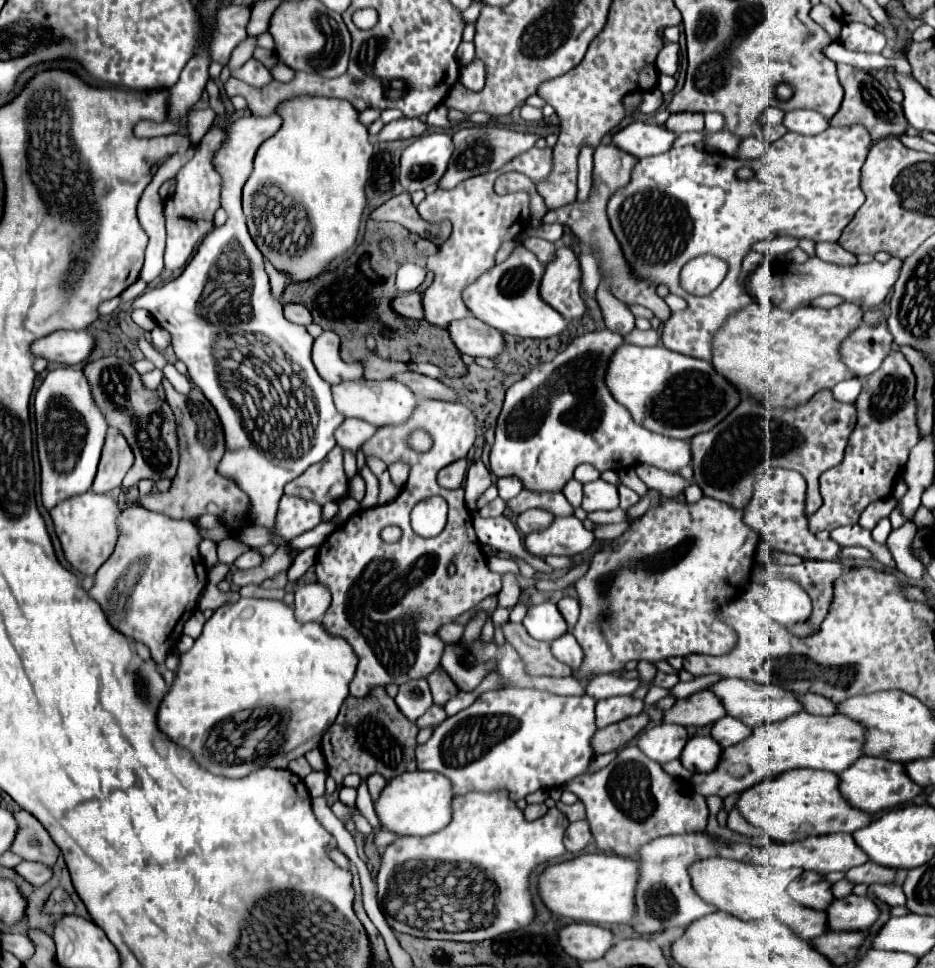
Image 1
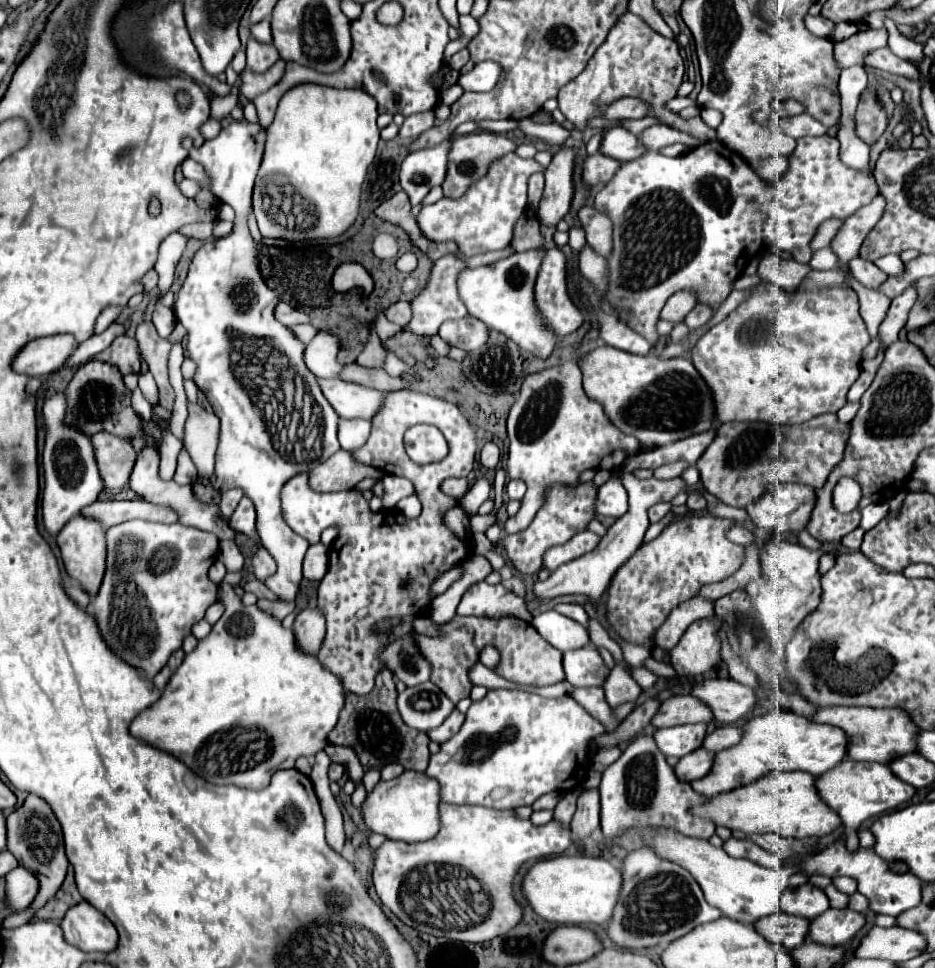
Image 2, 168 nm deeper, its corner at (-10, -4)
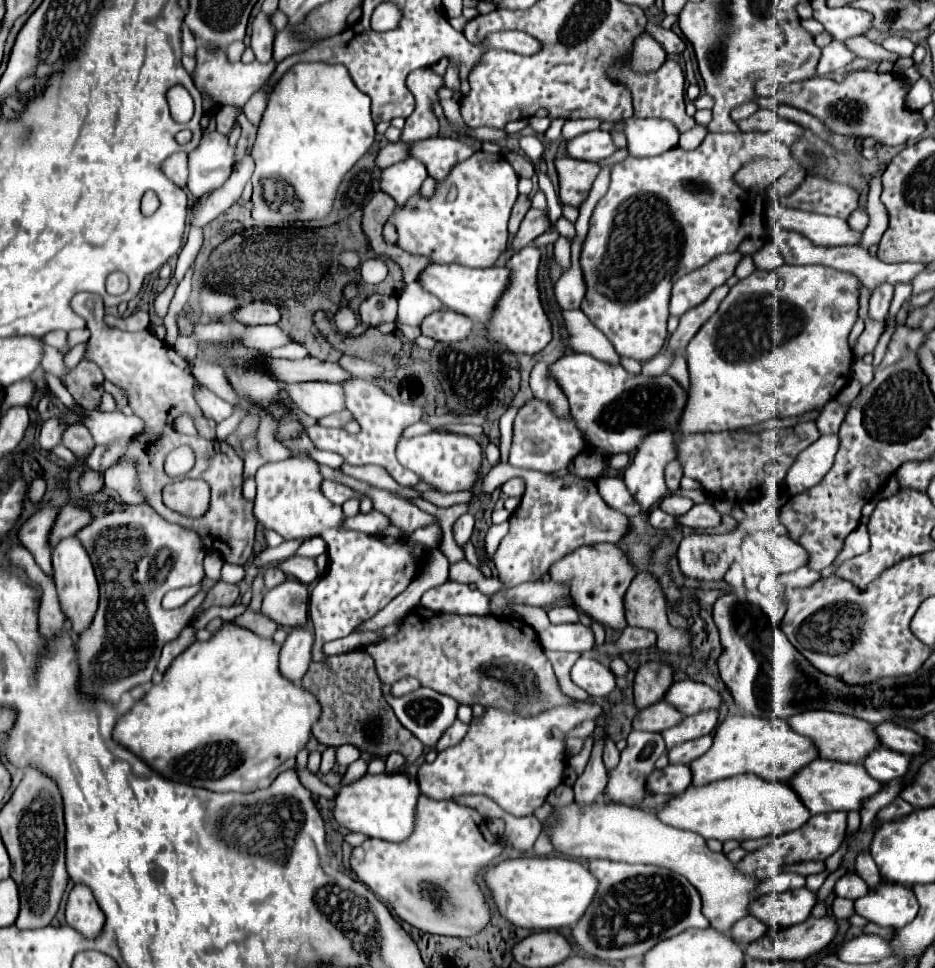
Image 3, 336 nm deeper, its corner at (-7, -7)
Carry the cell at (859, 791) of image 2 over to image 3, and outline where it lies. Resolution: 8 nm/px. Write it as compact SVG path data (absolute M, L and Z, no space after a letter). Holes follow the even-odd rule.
M819 758L807 772L799 772L795 780L795 790L803 796L803 804L807 804L811 814L825 814L825 812L853 812L861 810L863 804L879 794L883 790L883 784L877 782L867 774L863 764L845 764L845 762L835 762L835 760L825 760Z

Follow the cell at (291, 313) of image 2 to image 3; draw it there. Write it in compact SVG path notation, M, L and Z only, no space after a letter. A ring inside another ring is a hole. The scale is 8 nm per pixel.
M251 302L249 306L243 306L241 312L235 312L237 320L247 324L277 324L281 322L279 308L267 302Z

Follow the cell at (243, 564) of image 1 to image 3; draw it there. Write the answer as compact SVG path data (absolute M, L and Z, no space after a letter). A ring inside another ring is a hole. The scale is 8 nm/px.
M275 566L261 568L261 574L263 574L263 580L265 580L265 588L267 590L271 590L275 584L281 584L285 580L285 574L279 568L275 568Z

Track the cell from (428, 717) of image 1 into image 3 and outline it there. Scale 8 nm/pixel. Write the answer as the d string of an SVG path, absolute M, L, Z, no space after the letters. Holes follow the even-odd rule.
M455 720L445 732L443 736L439 738L439 742L435 744L435 750L443 750L443 748L449 748L449 746L455 746L459 744L459 740L463 740L463 736L467 734L467 724L463 724L461 720Z

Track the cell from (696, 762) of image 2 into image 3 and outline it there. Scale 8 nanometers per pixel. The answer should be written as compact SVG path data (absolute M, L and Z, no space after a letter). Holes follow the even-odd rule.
M669 764L651 774L651 790L655 794L679 794L691 786L693 772L687 764Z

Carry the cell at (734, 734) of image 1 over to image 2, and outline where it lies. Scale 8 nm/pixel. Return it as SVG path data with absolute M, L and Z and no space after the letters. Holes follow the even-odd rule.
M722 725L722 727L716 727L712 733L706 735L706 739L702 741L702 747L712 751L712 753L718 753L722 749L736 745L740 741L740 737L742 737L742 731L738 727Z

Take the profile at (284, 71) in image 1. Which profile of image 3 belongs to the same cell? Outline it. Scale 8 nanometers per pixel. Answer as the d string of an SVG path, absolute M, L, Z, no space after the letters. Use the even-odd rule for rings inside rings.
M197 48L197 68L195 68L193 80L201 92L207 92L217 102L217 106L223 106L223 104L239 106L239 104L245 104L257 90L265 86L273 70L275 70L275 62L273 64L259 64L259 62L229 64L227 56L207 56L203 48Z

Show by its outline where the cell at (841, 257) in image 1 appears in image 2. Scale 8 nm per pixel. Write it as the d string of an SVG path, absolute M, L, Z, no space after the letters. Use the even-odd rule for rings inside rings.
M854 257L850 261L850 269L854 273L854 277L866 287L866 289L872 289L876 291L878 285L882 285L882 281L886 281L886 273L882 273L874 263L870 261L864 261L862 257Z

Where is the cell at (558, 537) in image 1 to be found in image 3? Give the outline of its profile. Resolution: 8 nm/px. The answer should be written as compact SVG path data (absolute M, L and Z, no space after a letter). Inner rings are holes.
M615 544L581 546L575 552L569 552L553 562L553 566L549 568L549 576L553 580L571 580L571 584L575 584L575 588L571 588L573 600L597 622L619 630L627 626L623 616L623 596L635 576L635 570Z

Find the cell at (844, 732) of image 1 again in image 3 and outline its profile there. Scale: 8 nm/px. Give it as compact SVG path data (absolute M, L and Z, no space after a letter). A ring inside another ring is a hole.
M727 716L715 730L715 744L707 756L691 762L691 770L695 772L693 786L707 786L715 780L725 780L737 774L753 772L763 776L765 780L783 780L789 782L799 770L819 758L819 750L815 742L803 734L797 734L787 720L767 720L757 716Z

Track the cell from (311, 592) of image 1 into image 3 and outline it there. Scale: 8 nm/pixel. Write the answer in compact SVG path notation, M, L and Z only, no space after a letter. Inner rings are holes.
M293 628L281 646L279 670L293 682L301 682L309 664L313 650L313 632L309 628Z

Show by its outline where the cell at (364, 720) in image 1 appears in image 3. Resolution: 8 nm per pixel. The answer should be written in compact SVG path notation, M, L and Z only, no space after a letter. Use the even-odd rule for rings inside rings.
M353 650L349 654L329 658L331 668L335 668L339 676L335 676L331 668L323 668L323 664L313 662L303 678L303 686L319 696L323 708L323 716L313 728L315 738L319 742L349 742L369 758L387 758L391 752L399 752L407 762L415 762L423 754L425 746L401 726L391 706L385 702L381 690L383 684L371 656L365 650Z

